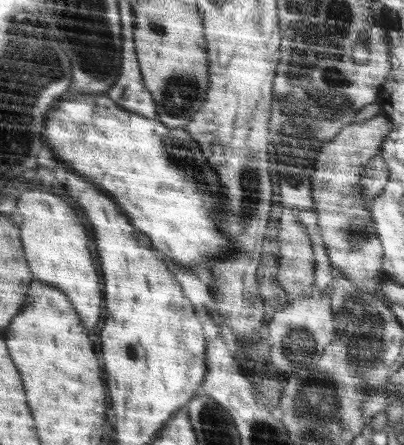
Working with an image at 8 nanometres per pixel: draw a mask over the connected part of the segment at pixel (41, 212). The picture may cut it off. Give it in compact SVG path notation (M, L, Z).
M31 188L23 192L17 202L16 211L16 218L21 225L21 238L25 238L25 258L29 258L29 266L33 266L33 274L43 282L49 282L51 286L65 290L65 294L73 298L73 306L81 310L81 322L93 328L101 316L103 296L101 296L101 286L93 264L93 256L87 246L89 234L81 218L77 216L71 204L39 188Z

